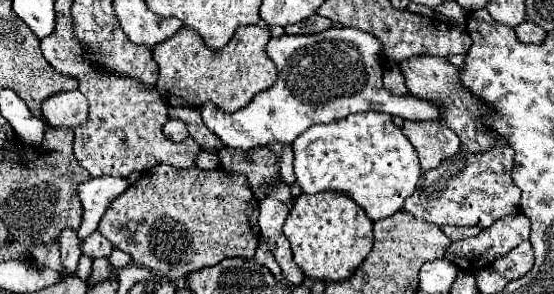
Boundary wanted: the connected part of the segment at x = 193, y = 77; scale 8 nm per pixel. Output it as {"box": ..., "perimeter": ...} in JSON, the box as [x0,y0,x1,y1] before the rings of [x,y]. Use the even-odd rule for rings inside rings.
{"box":[151,26,277,112],"perimeter":[[[183,26],[175,36],[151,48],[153,60],[159,64],[157,90],[169,106],[199,108],[211,100],[225,112],[237,112],[245,108],[257,92],[267,90],[277,80],[275,62],[265,52],[269,40],[271,32],[267,26],[239,26],[225,48],[211,50],[195,30]]]}

